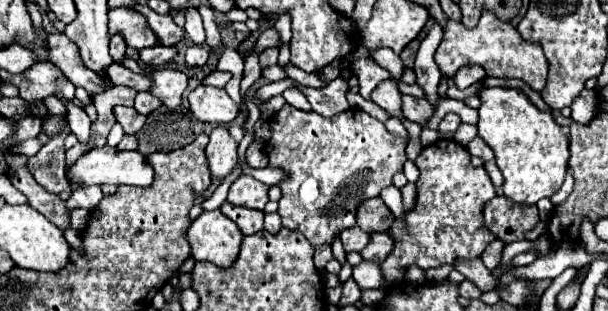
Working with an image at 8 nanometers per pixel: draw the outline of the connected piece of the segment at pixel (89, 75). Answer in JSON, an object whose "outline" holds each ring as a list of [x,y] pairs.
{"outline":[[[47,33],[47,47],[51,63],[59,67],[75,87],[83,87],[89,93],[99,93],[103,89],[101,77],[81,65],[79,49],[69,37],[65,37],[65,33]]]}

